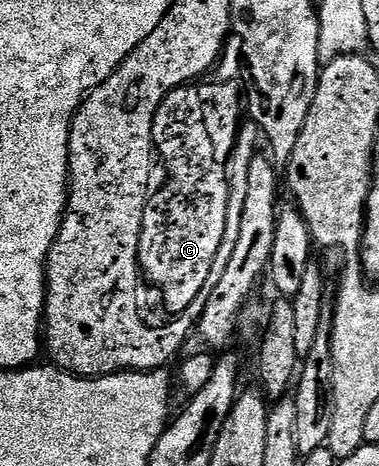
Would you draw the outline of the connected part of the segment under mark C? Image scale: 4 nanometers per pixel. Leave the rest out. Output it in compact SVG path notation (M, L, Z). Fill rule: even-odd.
M218 81L215 85L198 85L202 83L191 83L189 85L183 85L179 88L173 89L167 97L160 103L160 107L156 111L154 116L154 147L157 150L157 155L164 162L165 168L168 170L168 187L163 188L161 191L155 193L150 200L150 205L144 211L142 234L139 239L139 253L138 253L138 267L143 278L146 277L152 284L158 288L158 293L162 296L162 301L171 309L174 315L179 315L186 309L186 301L192 304L200 294L201 289L204 287L205 281L208 279L209 272L212 271L213 261L216 259L218 250L220 249L221 240L224 239L225 231L225 213L212 214L209 211L183 212L182 202L184 200L183 191L178 185L178 177L186 177L186 173L190 173L190 169L194 169L194 177L210 177L210 181L214 181L214 185L218 185L218 181L224 180L228 177L227 165L229 163L230 156L233 154L234 145L237 143L239 129L242 128L244 122L244 105L242 109L242 93L238 90L238 85L234 81Z

